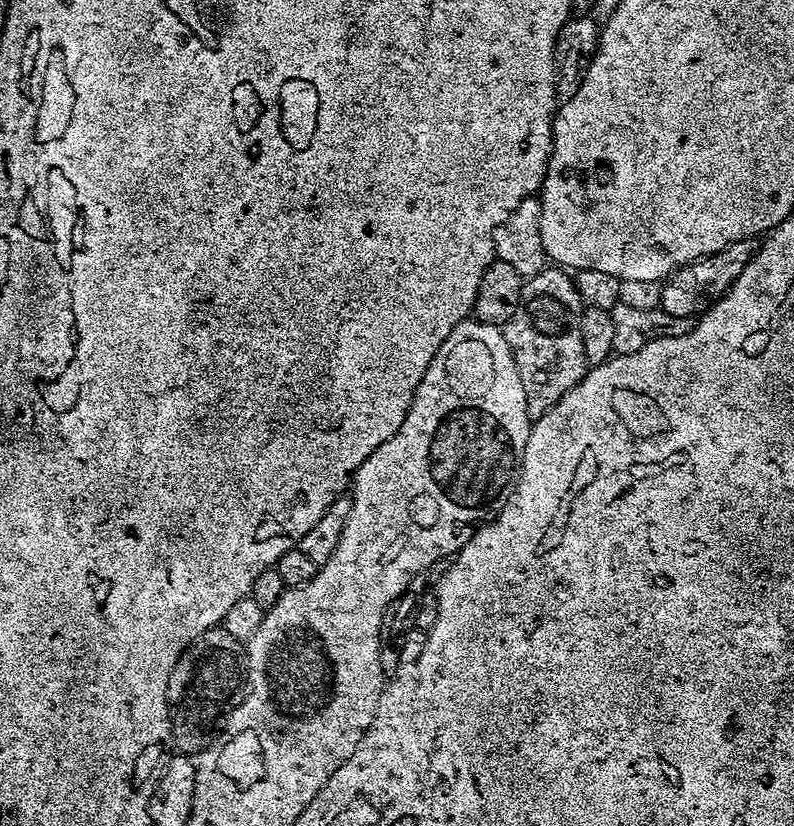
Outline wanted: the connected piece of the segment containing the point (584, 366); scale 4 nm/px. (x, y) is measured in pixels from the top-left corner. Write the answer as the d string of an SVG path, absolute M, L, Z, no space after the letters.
M549 266L524 280L518 306L503 330L518 366L518 376L522 378L522 390L526 390L529 417L544 414L588 373L590 365L586 350L582 350L585 307L575 279L559 266Z

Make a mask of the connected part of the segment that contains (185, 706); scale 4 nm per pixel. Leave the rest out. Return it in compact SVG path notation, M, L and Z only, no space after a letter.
M217 626L206 630L194 645L194 655L197 661L204 662L196 669L192 677L187 692L184 693L183 700L175 705L171 713L172 735L171 743L177 744L179 751L184 754L199 754L203 748L207 748L214 739L214 731L208 724L212 724L216 719L221 719L225 711L224 703L232 696L232 687L236 683L241 683L242 672L236 669L236 659L242 656L242 641L234 638L230 630L222 626Z

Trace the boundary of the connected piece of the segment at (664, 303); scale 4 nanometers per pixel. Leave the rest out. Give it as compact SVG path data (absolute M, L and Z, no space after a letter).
M755 239L734 242L726 246L726 250L718 250L713 256L703 256L692 264L684 264L672 272L667 280L660 286L660 308L666 314L674 314L678 318L696 318L708 311L711 304L742 274L750 262L750 258L756 253L758 244Z

